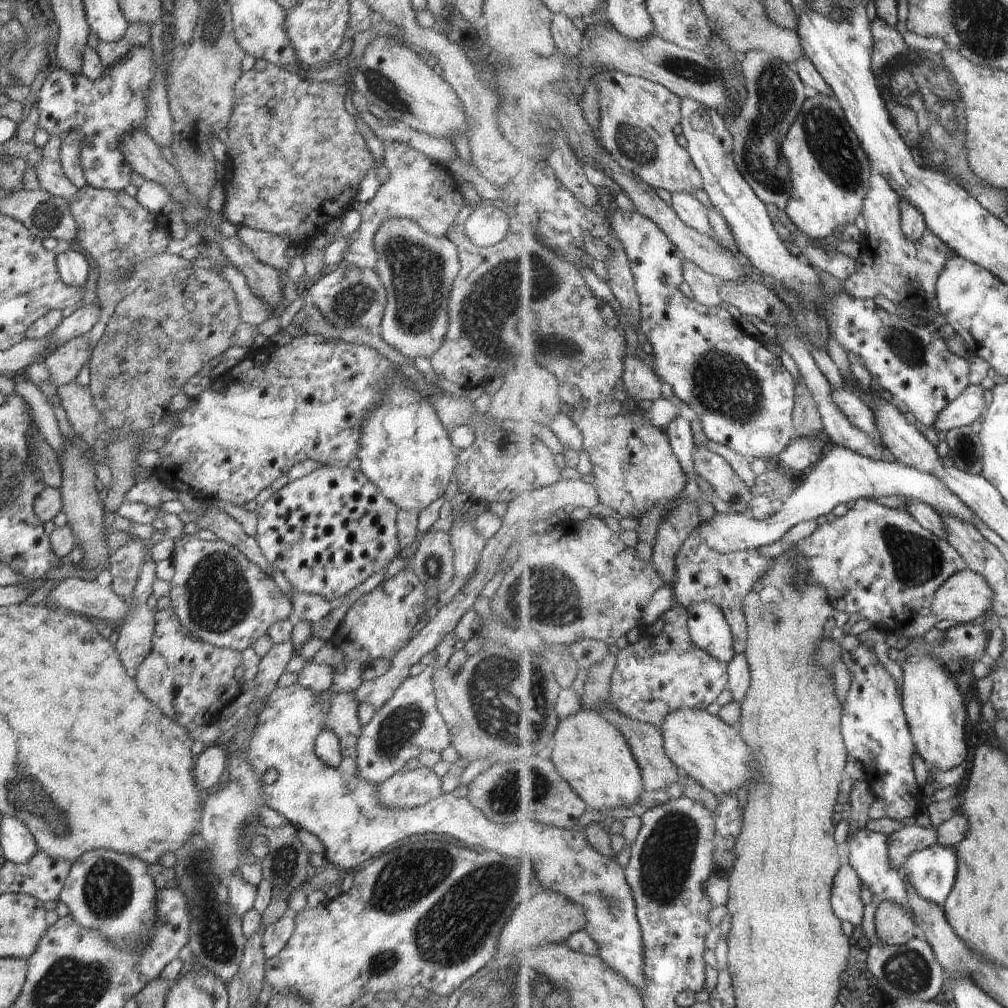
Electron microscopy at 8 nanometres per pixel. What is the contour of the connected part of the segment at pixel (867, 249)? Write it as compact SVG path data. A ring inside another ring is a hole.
M881 173L874 174L872 189L863 212L868 230L863 236L865 241L861 244L859 266L857 272L844 284L854 297L874 299L884 296L897 308L903 306L908 312L923 313L931 320L941 313L937 283L956 253L940 236L931 231L920 241L909 240L903 232L902 200Z

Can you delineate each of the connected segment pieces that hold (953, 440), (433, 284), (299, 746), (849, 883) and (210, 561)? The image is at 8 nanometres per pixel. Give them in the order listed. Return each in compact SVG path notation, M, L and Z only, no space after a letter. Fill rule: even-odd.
M970 427L947 432L947 443L951 448L950 457L961 470L983 475L985 470L985 447L980 434Z
M407 219L386 220L374 236L379 260L374 271L380 278L387 295L384 317L381 321L380 336L388 345L404 357L416 359L419 356L430 357L442 345L448 329L447 303L453 281L460 271L457 249L447 237L429 236L413 221Z
M295 683L288 688L276 688L269 696L264 706L260 708L256 727L248 741L247 758L254 773L260 778L269 770L278 772L278 780L274 784L261 787L261 794L267 808L278 812L292 825L304 829L318 837L326 847L324 852L331 866L340 871L352 872L364 866L366 861L381 855L390 844L417 837L422 834L446 834L461 840L469 849L481 846L485 851L493 851L501 856L518 858L524 862L538 860L538 877L546 890L562 894L577 904L582 904L588 913L589 924L587 932L601 946L601 958L624 976L637 990L645 996L647 986L647 949L645 933L641 926L637 898L633 886L627 880L627 872L618 862L616 856L599 852L589 840L586 832L573 829L562 829L553 825L538 822L516 822L516 824L499 824L486 819L486 816L470 805L467 798L456 798L451 793L443 793L431 802L414 809L392 809L381 806L377 794L377 786L366 782L357 776L357 741L361 736L357 707L354 693L340 692L320 695L313 694L309 689ZM329 728L334 731L341 745L342 761L338 767L324 765L315 754L314 742L318 734Z
M851 864L843 866L833 889L833 908L843 922L862 927L866 906L862 902L862 885L858 872Z
M196 535L182 536L174 541L171 560L175 569L174 577L169 583L170 605L179 621L192 636L200 641L222 649L231 649L242 653L251 648L258 638L268 633L273 625L286 623L293 614L291 600L278 588L277 584L235 547L222 540L202 541Z

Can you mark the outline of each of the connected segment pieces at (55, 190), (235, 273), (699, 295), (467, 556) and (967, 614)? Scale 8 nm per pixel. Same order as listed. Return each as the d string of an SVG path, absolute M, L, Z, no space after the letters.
M50 135L50 140L43 147L43 158L35 167L36 176L40 181L43 193L62 198L70 204L75 200L79 188L68 181L59 162L61 139L57 135Z
M214 262L215 264L219 265L221 267L221 271L220 271L220 276L222 276L229 284L230 287L232 288L232 291L234 292L235 298L237 299L237 304L239 307L239 316L241 317L241 323L247 323L253 326L258 327L259 324L261 324L262 322L268 320L269 318L271 318L271 313L269 312L269 309L265 306L265 303L262 303L251 291L250 288L248 287L248 284L246 283L246 280L244 279L244 276L241 274L240 271L238 271L233 265L231 266L221 266L220 264L218 264L217 262Z
M685 261L685 281L690 285L695 300L706 307L718 307L722 304L718 278L705 272L698 264Z
M462 518L454 519L451 531L451 549L453 552L453 580L444 591L438 592L438 602L449 604L461 591L475 574L482 552L485 548L485 541L478 537L472 529L471 521L464 521Z
M967 569L946 582L930 608L940 620L953 620L957 625L972 623L993 606L993 589L984 576Z

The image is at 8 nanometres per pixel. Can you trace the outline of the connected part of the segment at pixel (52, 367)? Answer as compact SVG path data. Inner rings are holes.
M88 335L74 338L56 348L43 360L52 385L60 387L75 381L90 355Z

